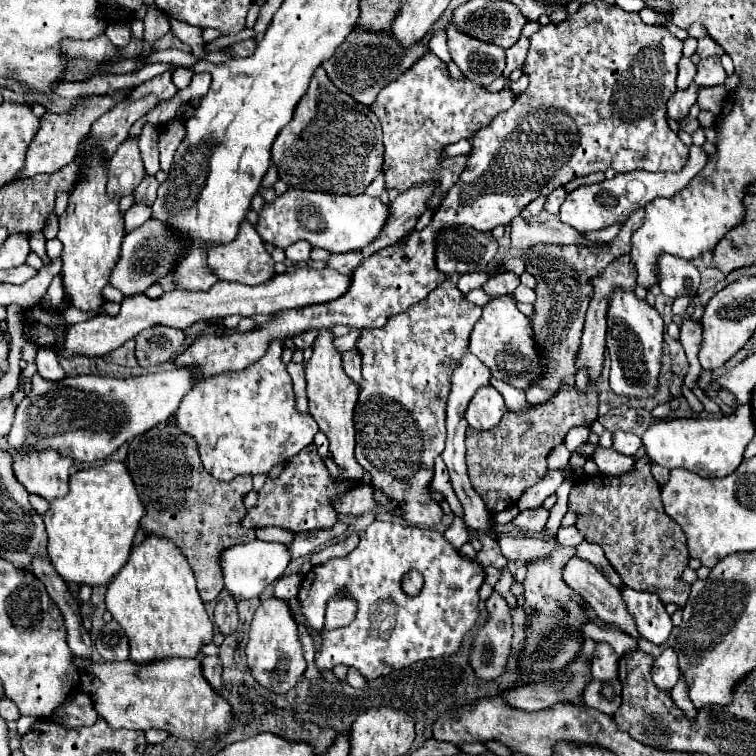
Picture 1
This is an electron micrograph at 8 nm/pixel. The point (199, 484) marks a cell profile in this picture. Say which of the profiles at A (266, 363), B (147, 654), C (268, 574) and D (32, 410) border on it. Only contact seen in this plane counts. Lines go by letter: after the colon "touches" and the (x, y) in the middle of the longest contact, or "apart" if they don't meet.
A: touches (201, 459)
B: touches (186, 559)
C: touches (221, 563)
D: touches (150, 428)

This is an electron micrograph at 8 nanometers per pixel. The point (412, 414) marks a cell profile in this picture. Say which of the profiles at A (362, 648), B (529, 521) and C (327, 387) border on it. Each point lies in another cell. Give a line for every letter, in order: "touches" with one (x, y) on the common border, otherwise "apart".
A: touches (415, 526)
B: apart
C: touches (355, 432)

